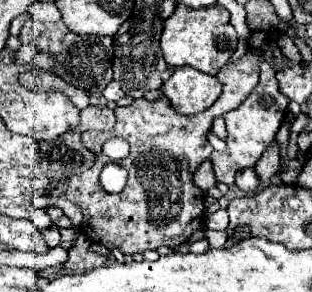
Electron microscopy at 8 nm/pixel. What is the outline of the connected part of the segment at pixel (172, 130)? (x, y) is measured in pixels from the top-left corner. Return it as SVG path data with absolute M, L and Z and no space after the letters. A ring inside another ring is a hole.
M253 31L247 39L247 53L235 65L225 65L217 73L217 79L225 83L221 97L199 115L187 117L177 113L165 97L155 103L137 99L129 107L117 107L117 125L111 131L85 131L81 135L81 143L95 155L95 165L89 171L69 177L61 185L57 185L49 193L49 197L65 197L81 209L81 233L91 243L105 245L107 249L119 247L125 255L143 253L161 245L171 247L187 241L199 229L197 221L205 213L203 191L193 183L193 173L201 165L201 161L209 159L209 155L213 153L213 147L207 141L207 131L211 129L215 117L239 107L243 99L253 91L259 81L257 63L261 63L261 59L273 63L275 69L285 67L285 59L281 59L281 51L277 51L279 35L279 31ZM263 43L267 43L267 49L263 49ZM109 135L119 135L131 145L129 157L119 161L129 171L129 179L125 189L117 195L105 193L99 185L99 173L103 165L109 163L109 157L105 157L101 151Z

